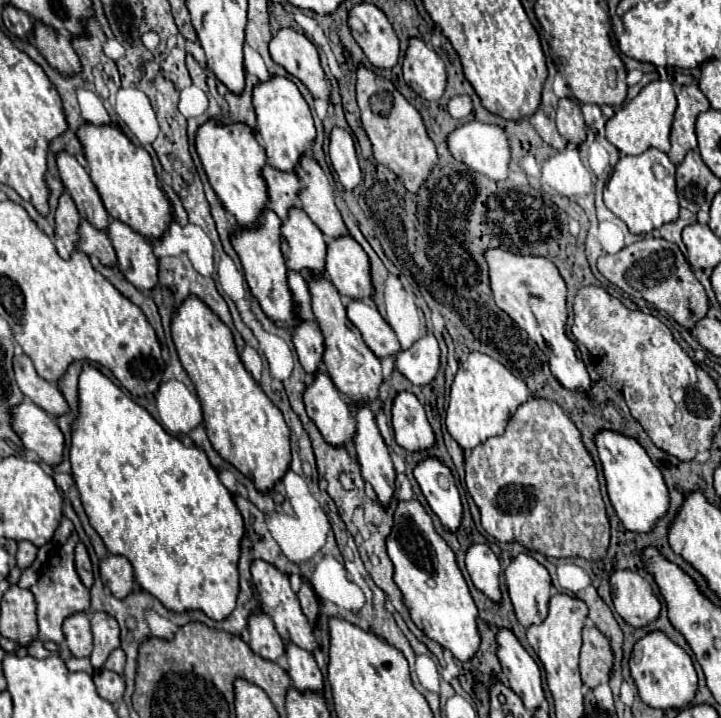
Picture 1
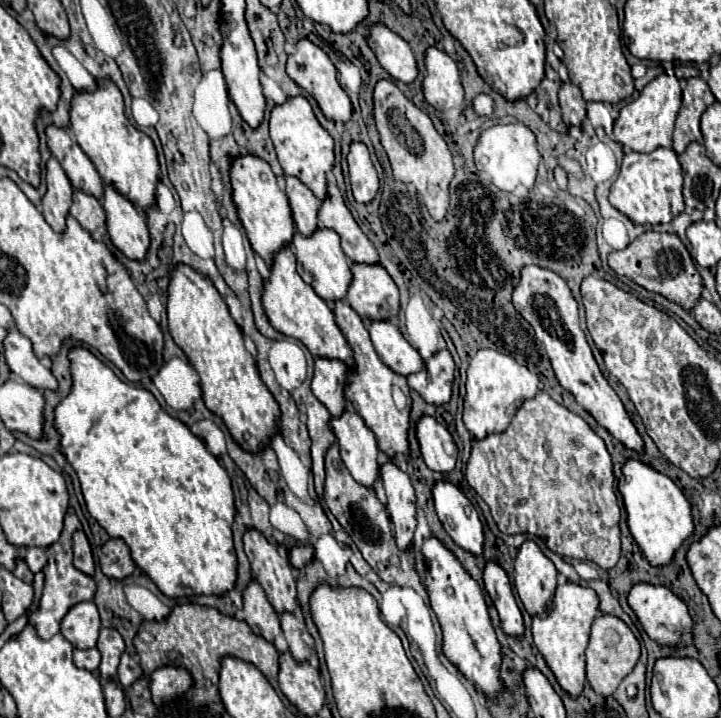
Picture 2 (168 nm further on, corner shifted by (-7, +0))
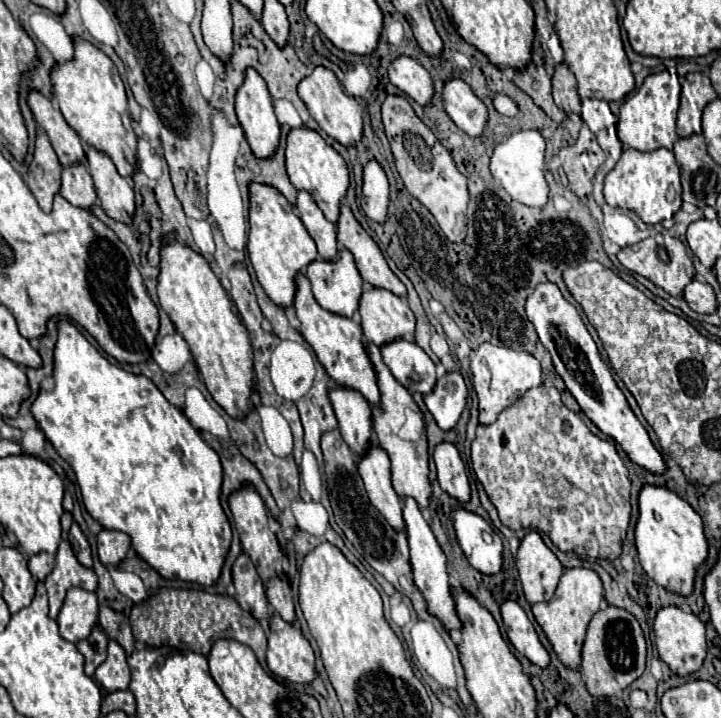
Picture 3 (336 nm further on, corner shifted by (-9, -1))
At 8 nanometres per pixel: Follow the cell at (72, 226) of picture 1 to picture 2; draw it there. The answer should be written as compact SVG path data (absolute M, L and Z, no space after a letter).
M54 156L46 164L46 186L48 192L42 200L42 214L46 222L52 226L52 230L62 234L66 230L66 218L70 214L74 190Z

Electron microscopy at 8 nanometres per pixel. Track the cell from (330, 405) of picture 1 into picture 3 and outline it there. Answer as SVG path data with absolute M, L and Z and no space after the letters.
M372 447L368 451L368 457L358 461L360 475L364 479L368 497L372 505L384 515L384 519L392 525L396 531L406 531L404 529L404 519L402 519L402 501L398 499L392 483L390 483L390 459L384 451L378 451Z

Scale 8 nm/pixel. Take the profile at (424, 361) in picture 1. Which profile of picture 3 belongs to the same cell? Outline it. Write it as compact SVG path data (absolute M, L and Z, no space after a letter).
M458 371L446 373L438 379L436 389L424 397L424 403L432 417L436 419L438 427L442 431L450 431L456 427L464 407L466 407L466 395L468 389L464 385L464 379Z

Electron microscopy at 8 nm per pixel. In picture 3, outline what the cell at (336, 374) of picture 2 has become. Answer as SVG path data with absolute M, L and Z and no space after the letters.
M338 385L330 389L330 401L338 417L342 439L358 457L364 457L372 445L372 407L358 391Z

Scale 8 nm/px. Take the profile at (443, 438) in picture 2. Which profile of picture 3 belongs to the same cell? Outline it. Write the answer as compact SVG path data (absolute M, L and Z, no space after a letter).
M440 443L434 449L434 461L438 469L440 487L460 503L470 501L470 483L466 475L466 467L460 459L458 449L452 443Z

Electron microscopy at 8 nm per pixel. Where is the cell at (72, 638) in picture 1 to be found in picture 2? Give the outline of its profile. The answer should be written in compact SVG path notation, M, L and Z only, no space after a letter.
M80 602L68 610L62 620L62 634L72 642L74 648L88 650L98 642L100 616L92 602Z

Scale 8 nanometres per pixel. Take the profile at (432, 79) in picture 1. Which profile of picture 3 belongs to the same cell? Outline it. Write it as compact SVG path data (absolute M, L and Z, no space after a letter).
M462 79L444 85L444 107L452 121L470 137L480 137L488 125L488 109Z

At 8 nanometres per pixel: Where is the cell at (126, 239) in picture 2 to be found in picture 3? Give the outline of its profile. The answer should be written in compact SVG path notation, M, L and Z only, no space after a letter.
M94 147L86 149L86 163L90 167L90 175L94 179L94 187L102 209L116 221L132 221L134 193L130 181L118 173L118 169L106 153Z

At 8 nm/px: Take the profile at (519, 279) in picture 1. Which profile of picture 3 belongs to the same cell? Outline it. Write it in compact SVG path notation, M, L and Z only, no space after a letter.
M540 283L534 293L526 299L526 313L530 323L536 327L540 343L548 349L556 371L564 379L568 391L576 397L580 409L586 413L586 417L608 437L612 437L622 451L640 467L654 475L666 473L666 463L660 455L660 451L650 441L648 431L644 425L636 419L634 411L630 409L624 393L618 389L610 367L600 359L598 347L588 333L586 325L582 323L576 307L568 303L560 289L554 283Z

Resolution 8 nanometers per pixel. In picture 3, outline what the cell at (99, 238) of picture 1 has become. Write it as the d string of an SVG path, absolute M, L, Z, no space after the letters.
M84 161L70 165L70 167L62 167L60 195L66 201L70 201L72 205L82 207L82 209L90 209L98 201L94 181L92 181Z

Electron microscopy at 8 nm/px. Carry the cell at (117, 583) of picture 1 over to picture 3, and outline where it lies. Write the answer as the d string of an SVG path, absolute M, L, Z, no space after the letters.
M102 529L96 539L98 557L104 565L118 567L120 561L126 557L126 551L130 549L130 537L122 531L114 529Z

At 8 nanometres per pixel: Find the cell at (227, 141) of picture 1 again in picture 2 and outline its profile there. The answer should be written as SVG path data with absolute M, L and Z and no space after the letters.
M238 154L232 158L230 184L232 184L232 200L236 204L238 218L252 244L252 250L258 252L266 264L272 264L274 252L290 244L294 236L294 220L290 214L286 194L278 186L270 164L254 154Z

